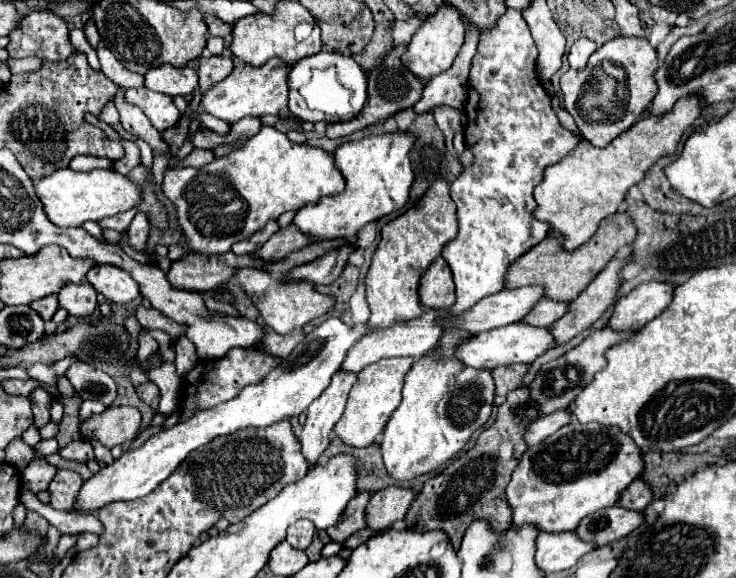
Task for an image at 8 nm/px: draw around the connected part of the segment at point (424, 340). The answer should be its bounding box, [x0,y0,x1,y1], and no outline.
[342,310,442,372]

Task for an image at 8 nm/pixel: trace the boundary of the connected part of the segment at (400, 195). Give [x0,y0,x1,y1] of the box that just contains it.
[294,132,414,242]

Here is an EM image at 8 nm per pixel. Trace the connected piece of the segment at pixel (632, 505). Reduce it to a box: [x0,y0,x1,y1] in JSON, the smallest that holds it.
[618,478,652,512]

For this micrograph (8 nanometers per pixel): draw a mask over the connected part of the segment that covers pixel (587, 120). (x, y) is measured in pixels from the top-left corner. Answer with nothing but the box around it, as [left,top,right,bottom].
[564,36,658,148]

